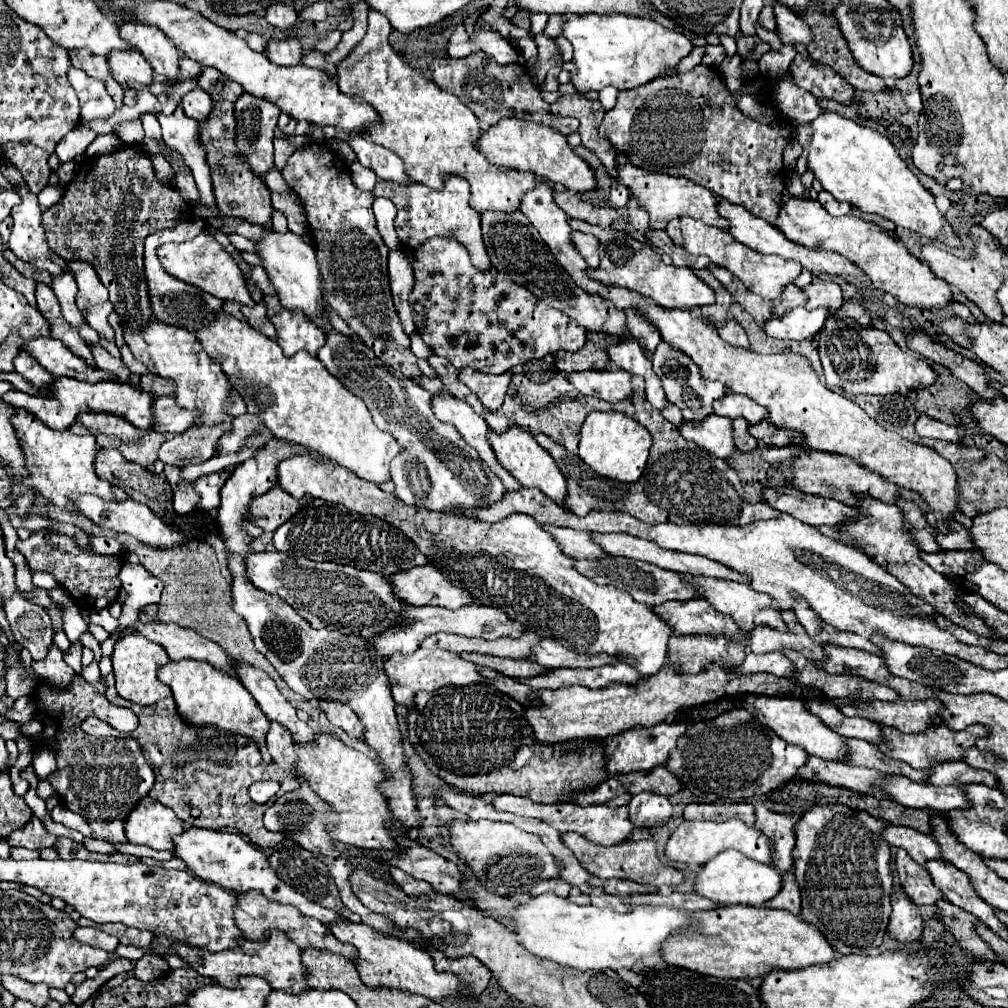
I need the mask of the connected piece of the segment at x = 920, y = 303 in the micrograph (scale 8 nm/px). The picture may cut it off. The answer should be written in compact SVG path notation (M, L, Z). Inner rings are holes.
M782 197L780 217L776 227L794 243L800 243L808 249L826 249L844 255L852 263L856 263L864 273L872 279L876 289L894 295L900 303L910 307L920 307L928 311L940 311L954 303L950 285L922 265L910 251L902 245L896 235L890 231L882 231L876 223L864 221L854 215L834 217L830 215L818 201L800 199L800 197Z

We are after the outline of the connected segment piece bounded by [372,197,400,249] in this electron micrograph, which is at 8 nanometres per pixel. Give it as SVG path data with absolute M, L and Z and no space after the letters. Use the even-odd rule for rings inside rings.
M374 199L374 215L376 215L376 227L384 239L384 243L388 245L388 249L396 249L400 245L396 231L394 231L394 217L396 217L396 207L392 205L392 201L388 199Z

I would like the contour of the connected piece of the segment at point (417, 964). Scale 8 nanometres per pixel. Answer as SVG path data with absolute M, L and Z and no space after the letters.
M336 921L336 925L328 925L330 931L344 943L350 943L358 951L356 969L362 977L362 981L372 989L400 989L412 995L422 995L434 1001L448 999L448 997L468 997L468 985L460 981L454 973L438 973L432 967L432 957L418 949L412 943L404 943L394 937L384 937L380 931L374 931L368 925L362 923L350 923L350 921Z

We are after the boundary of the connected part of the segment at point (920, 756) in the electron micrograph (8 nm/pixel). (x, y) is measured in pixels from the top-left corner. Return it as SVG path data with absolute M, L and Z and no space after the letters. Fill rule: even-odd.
M938 725L936 729L928 729L928 733L902 733L900 729L894 727L884 727L884 733L888 733L888 747L876 745L884 753L888 753L892 759L906 761L914 769L930 769L936 763L946 763L946 761L962 761L964 753L976 745L978 737L988 737L988 727L986 725L970 725L962 731L952 731L944 725Z

